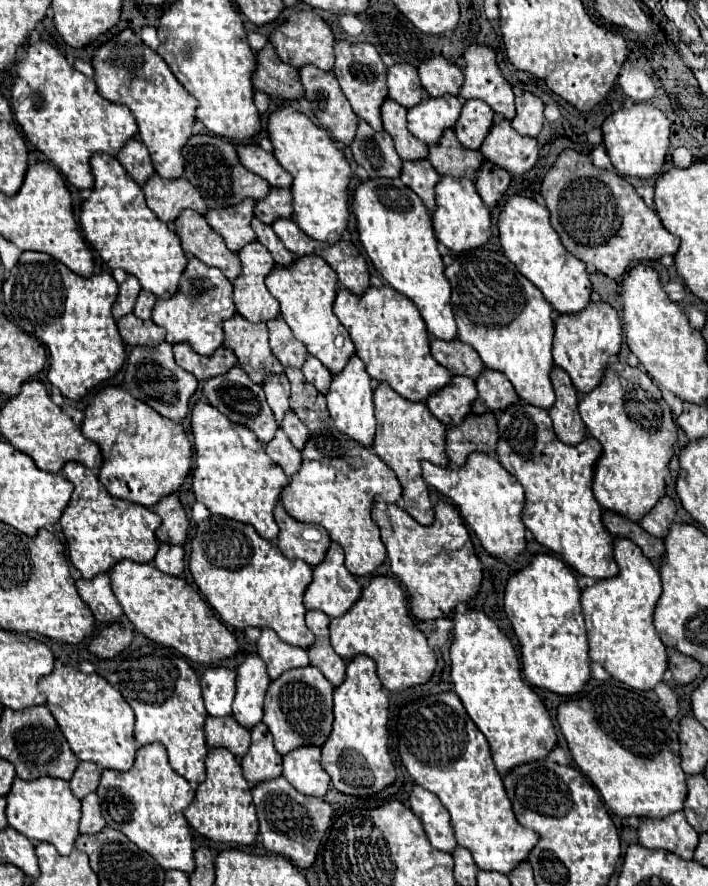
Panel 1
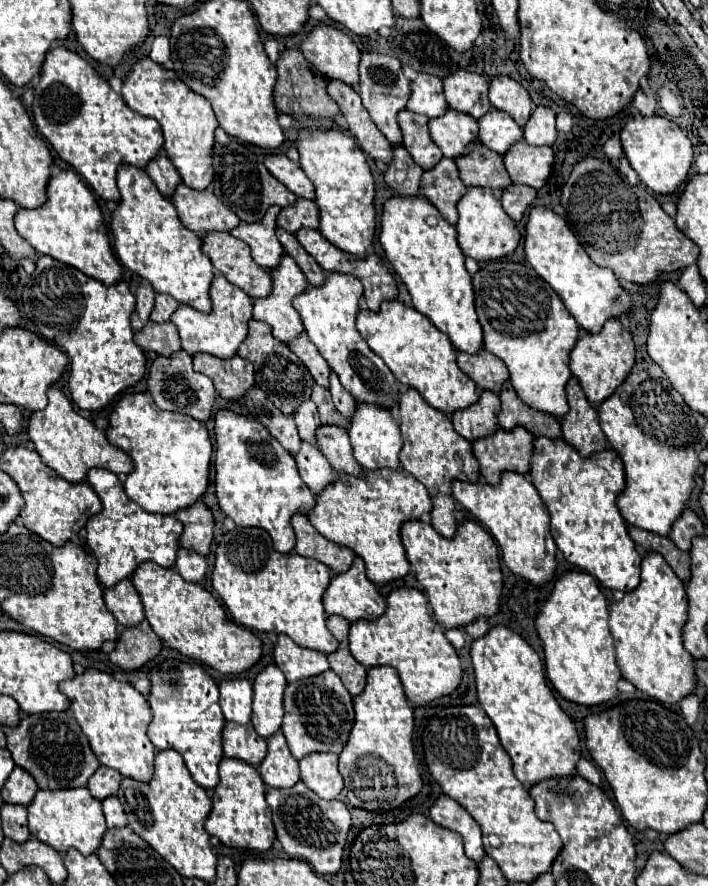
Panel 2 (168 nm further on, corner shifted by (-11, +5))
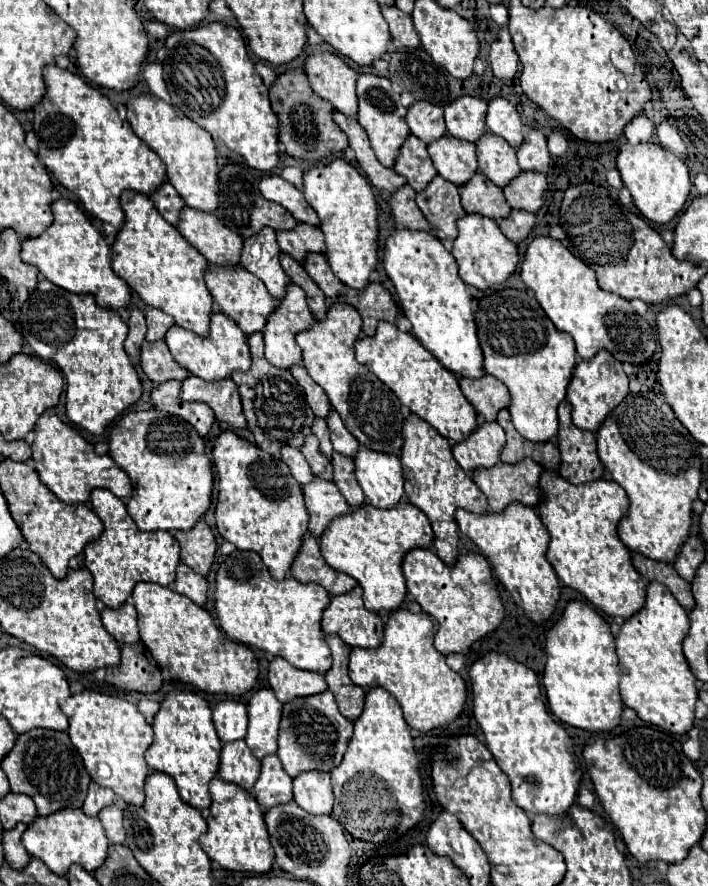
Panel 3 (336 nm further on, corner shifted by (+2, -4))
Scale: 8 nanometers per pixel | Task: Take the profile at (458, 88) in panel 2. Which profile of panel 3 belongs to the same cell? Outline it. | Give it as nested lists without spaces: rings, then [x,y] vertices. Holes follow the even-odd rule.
[[[462,95],[460,99],[444,105],[444,121],[450,135],[476,143],[480,135],[484,135],[484,117],[486,117],[486,101]]]

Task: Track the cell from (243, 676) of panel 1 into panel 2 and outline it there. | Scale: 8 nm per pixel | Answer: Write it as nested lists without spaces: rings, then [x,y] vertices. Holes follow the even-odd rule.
[[[271,664],[253,682],[253,726],[261,738],[271,738],[283,722],[283,692],[287,680],[283,672]]]

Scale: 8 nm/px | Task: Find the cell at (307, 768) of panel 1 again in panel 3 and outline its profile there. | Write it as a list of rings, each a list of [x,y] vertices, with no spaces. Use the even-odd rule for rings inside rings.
[[[304,771],[304,775],[296,775],[294,801],[312,815],[328,815],[334,803],[330,775],[324,771]]]

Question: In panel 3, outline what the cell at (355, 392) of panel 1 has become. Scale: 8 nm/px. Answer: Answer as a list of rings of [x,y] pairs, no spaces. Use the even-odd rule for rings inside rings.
[[[358,447],[352,461],[354,477],[368,503],[388,509],[402,499],[404,479],[402,465],[396,455],[384,455],[380,451],[368,451],[368,447]]]

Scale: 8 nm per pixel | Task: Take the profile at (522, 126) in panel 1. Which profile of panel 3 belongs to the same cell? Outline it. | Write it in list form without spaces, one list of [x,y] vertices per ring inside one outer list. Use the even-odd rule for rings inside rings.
[[[530,129],[524,137],[524,143],[516,149],[518,153],[518,165],[524,171],[548,171],[548,161],[550,161],[550,153],[546,147],[546,137],[542,131],[538,129]]]

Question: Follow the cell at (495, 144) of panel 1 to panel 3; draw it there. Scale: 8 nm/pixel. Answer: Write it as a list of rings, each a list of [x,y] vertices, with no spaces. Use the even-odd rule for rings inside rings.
[[[520,171],[518,179],[512,179],[508,187],[502,187],[504,197],[512,209],[526,209],[530,213],[536,213],[542,207],[542,193],[546,189],[546,177],[536,171]]]

